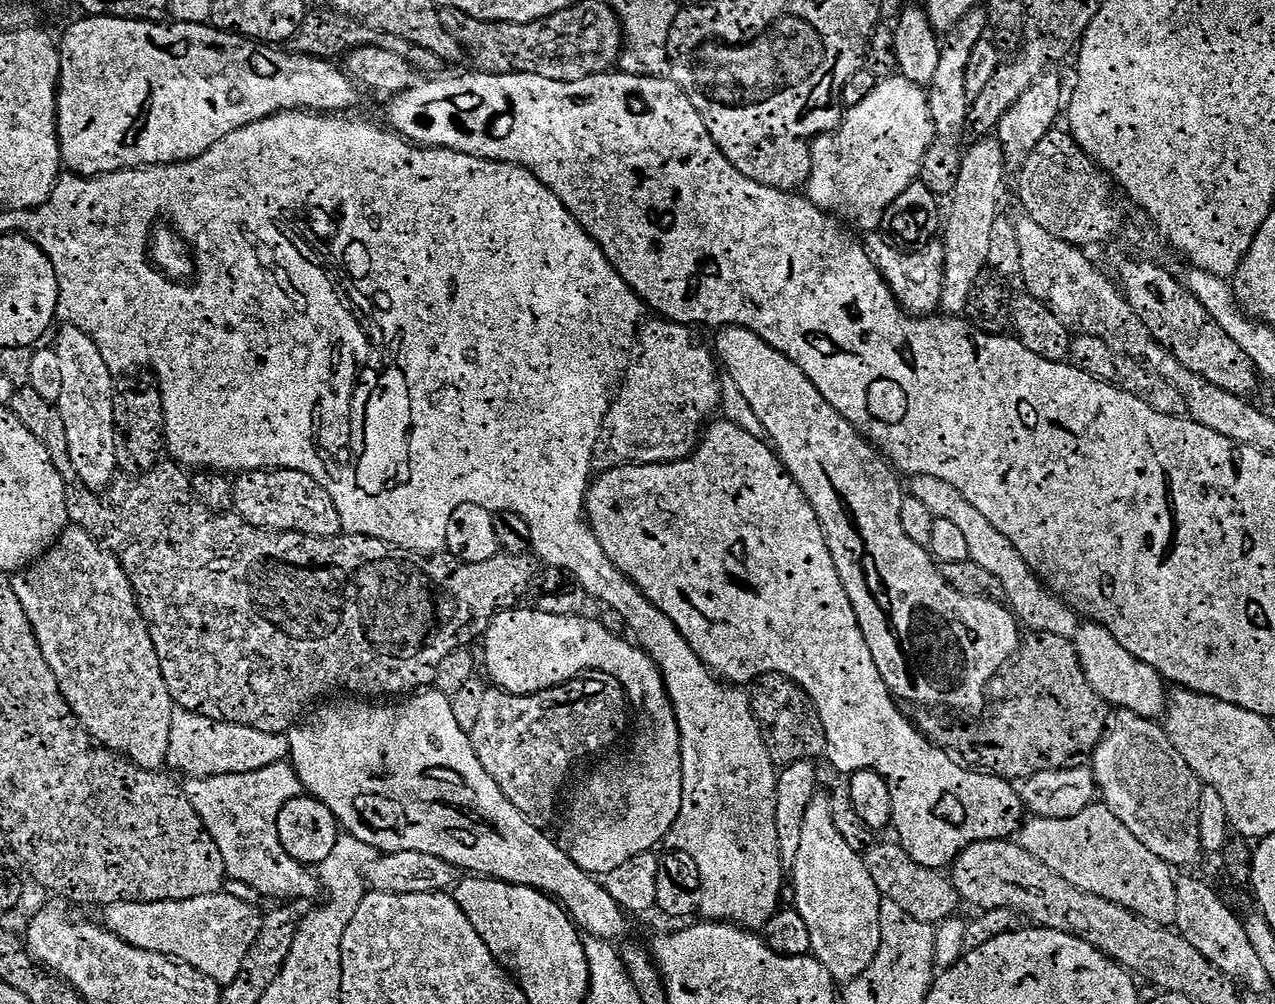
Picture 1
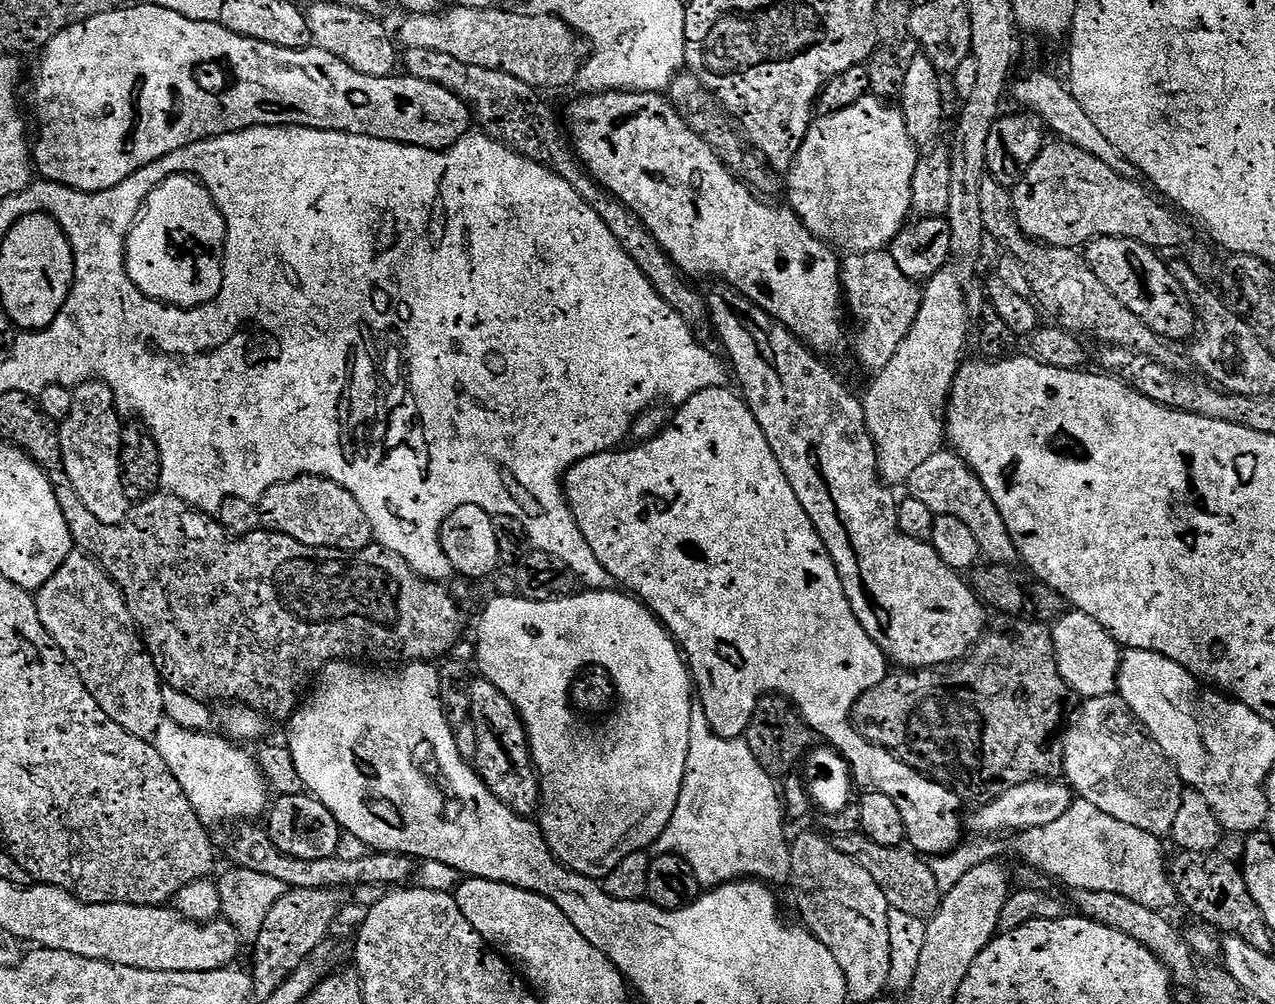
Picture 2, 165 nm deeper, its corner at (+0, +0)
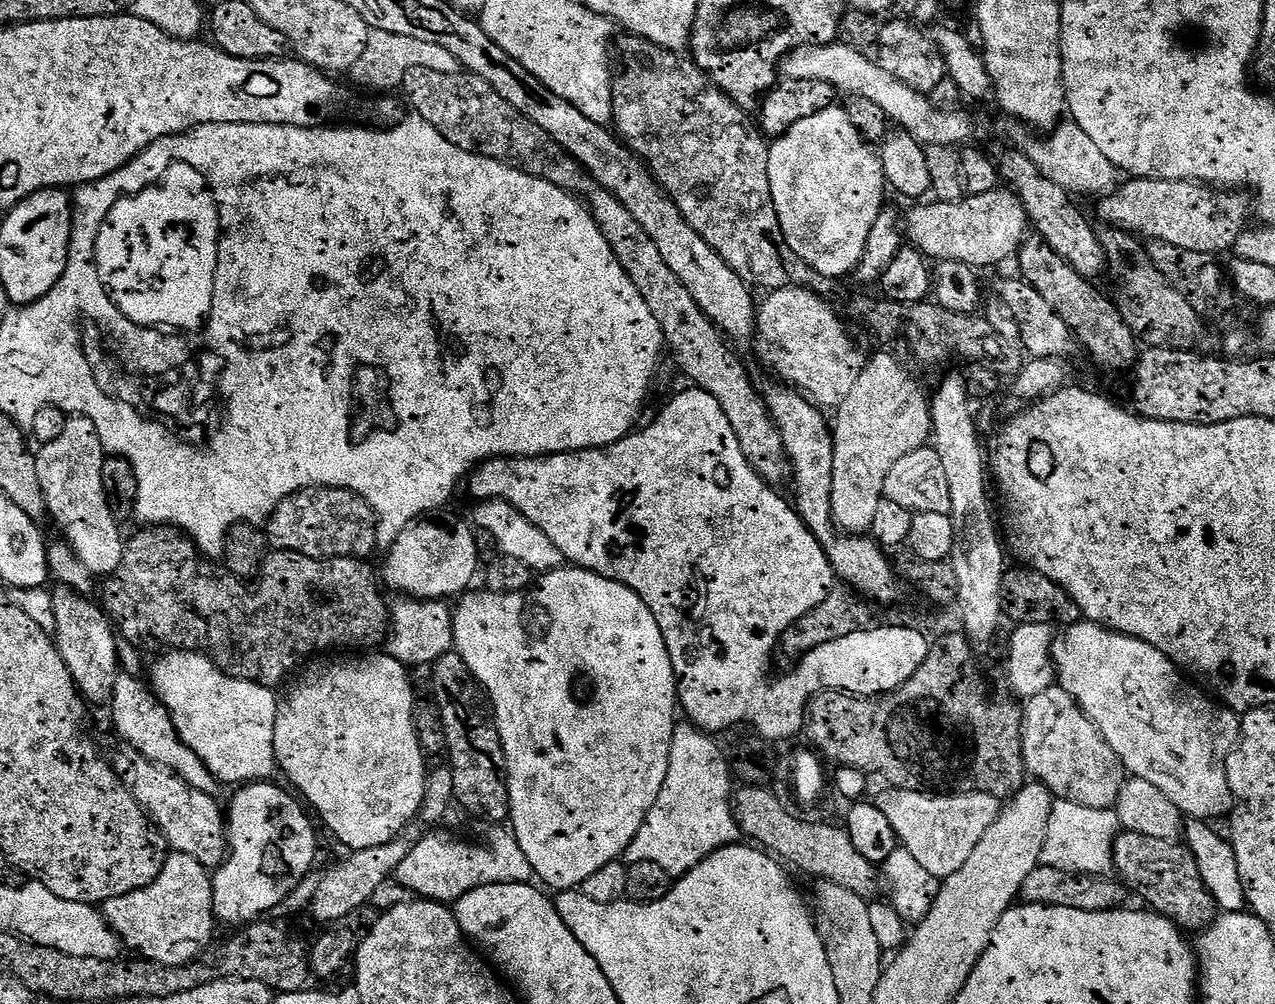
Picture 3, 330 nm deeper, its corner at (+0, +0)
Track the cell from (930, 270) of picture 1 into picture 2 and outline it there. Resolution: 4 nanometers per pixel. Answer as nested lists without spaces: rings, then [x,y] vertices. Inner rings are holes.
[[[891,251],[848,254],[842,260],[842,295],[849,313],[856,315],[860,329],[856,332],[856,356],[869,374],[884,369],[894,358],[898,346],[906,338],[914,318],[918,318],[921,289],[917,281],[906,278],[898,270]]]

